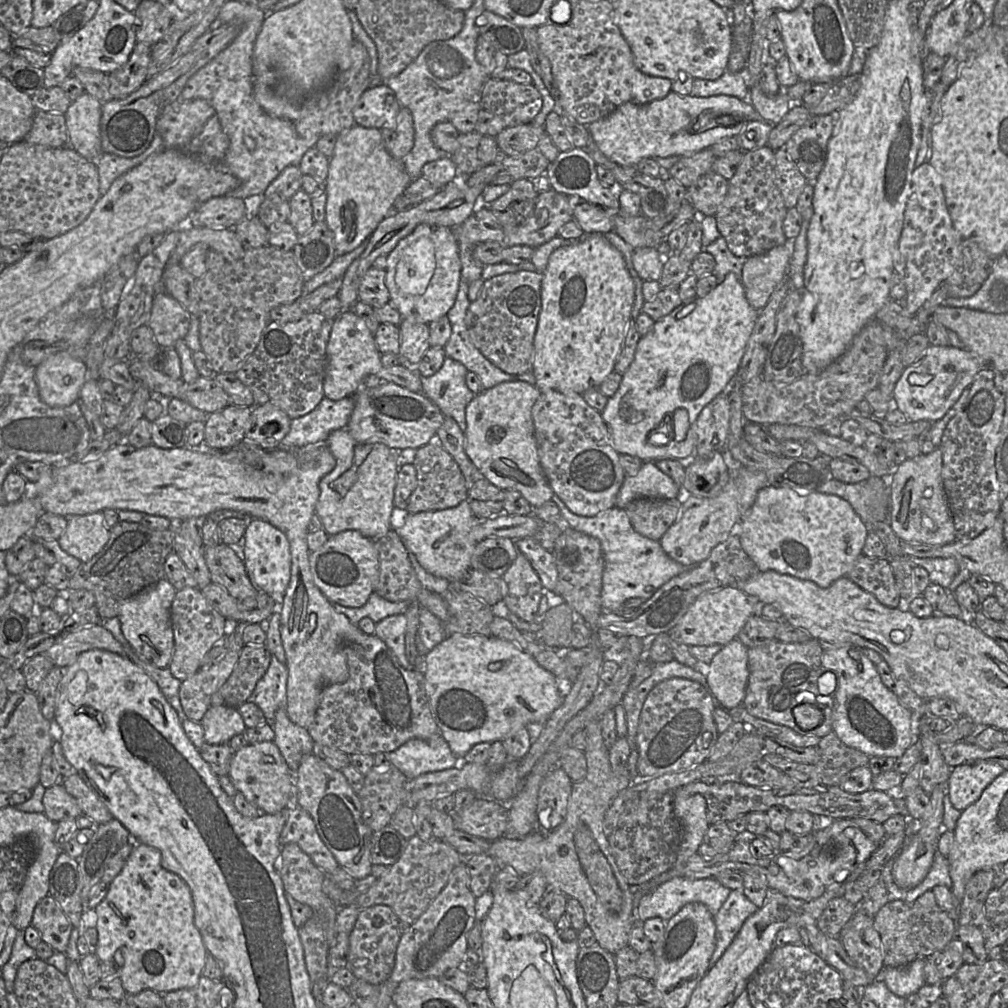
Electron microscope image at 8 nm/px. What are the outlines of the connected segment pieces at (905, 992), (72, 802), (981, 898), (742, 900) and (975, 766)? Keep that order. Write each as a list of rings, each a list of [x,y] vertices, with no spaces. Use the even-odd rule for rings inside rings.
[[[918,957],[903,967],[886,967],[882,971],[882,979],[888,989],[895,995],[907,998],[925,984],[924,980],[925,958]]]
[[[60,782],[45,790],[43,805],[45,815],[56,823],[66,819],[77,819],[82,815],[76,800],[67,793]]]
[[[985,869],[977,871],[970,878],[960,904],[959,926],[973,925],[980,928],[984,919],[986,899],[994,888],[995,875],[993,869]]]
[[[731,890],[729,896],[714,916],[716,926],[716,947],[709,961],[709,968],[722,957],[730,946],[745,920],[757,911],[743,893],[743,890]]]
[[[987,760],[955,766],[946,785],[946,794],[954,808],[962,813],[1004,771],[1000,764]]]

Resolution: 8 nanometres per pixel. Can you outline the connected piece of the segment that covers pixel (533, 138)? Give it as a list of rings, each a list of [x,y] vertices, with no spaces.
[[[533,123],[504,128],[497,136],[497,144],[507,156],[516,156],[537,148],[544,127]]]

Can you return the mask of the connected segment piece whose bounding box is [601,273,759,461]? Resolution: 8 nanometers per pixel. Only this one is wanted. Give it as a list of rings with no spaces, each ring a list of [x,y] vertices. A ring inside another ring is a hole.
[[[728,273],[724,281],[702,298],[684,301],[668,315],[656,321],[652,329],[642,336],[637,344],[633,362],[622,375],[617,392],[608,398],[602,418],[609,427],[612,444],[619,454],[640,458],[642,461],[664,459],[686,460],[695,455],[697,444],[696,422],[702,409],[717,395],[725,392],[730,380],[739,369],[758,316],[745,296],[742,282],[734,273]],[[695,303],[695,308],[682,319],[676,317],[684,306]],[[678,408],[688,411],[690,428],[686,438],[677,442],[670,440],[666,445],[656,446],[650,443],[650,435],[666,416],[671,416]]]

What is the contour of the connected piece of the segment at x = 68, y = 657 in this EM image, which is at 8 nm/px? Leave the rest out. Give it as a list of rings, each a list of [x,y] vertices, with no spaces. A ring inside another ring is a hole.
[[[101,624],[85,626],[69,633],[52,645],[44,654],[60,668],[72,665],[79,654],[91,649],[102,649],[125,656],[122,644]]]

